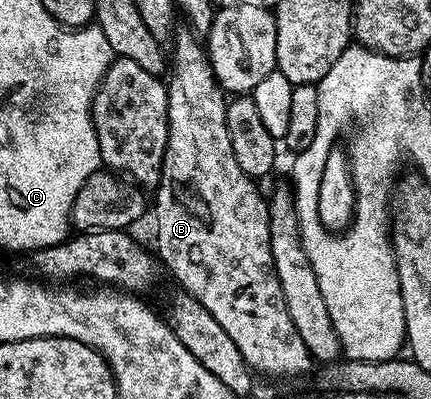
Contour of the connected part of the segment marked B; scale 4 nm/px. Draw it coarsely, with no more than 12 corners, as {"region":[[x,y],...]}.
{"region":[[172,33],[160,263],[254,373],[315,368],[226,93]]}

